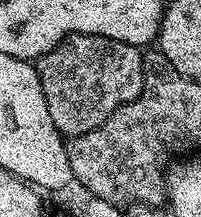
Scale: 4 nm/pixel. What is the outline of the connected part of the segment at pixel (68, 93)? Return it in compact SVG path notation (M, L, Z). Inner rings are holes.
M77 32L74 36L65 36L55 48L48 50L48 54L44 54L36 61L36 67L44 90L44 98L48 102L48 114L52 114L56 130L66 138L88 134L88 130L99 128L116 110L120 110L128 102L137 100L146 84L143 49L137 44L116 42L112 38L96 34Z

